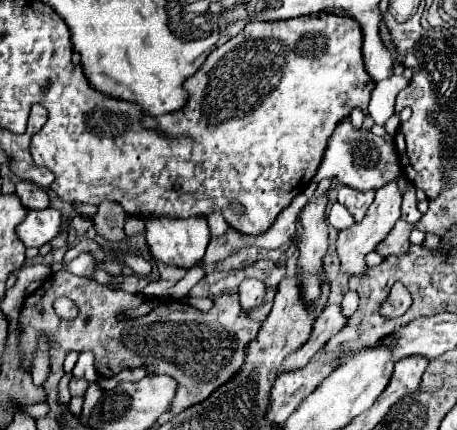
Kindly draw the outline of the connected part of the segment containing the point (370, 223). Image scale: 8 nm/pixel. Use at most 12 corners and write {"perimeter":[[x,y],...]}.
{"perimeter":[[399,179],[377,189],[363,221],[339,231],[347,275],[365,271],[365,255],[399,219]]}

